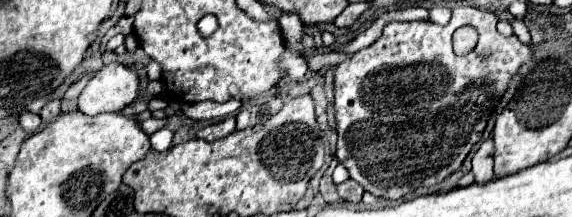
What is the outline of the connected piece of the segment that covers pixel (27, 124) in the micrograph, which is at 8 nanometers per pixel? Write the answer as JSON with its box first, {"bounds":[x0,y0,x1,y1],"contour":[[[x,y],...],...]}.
{"bounds":[20,112,42,134],"contour":[[[24,112],[24,114],[20,116],[20,128],[22,128],[22,130],[26,130],[28,134],[36,132],[36,130],[40,128],[40,124],[42,124],[42,120],[40,120],[40,116],[38,116],[38,114]]]}

